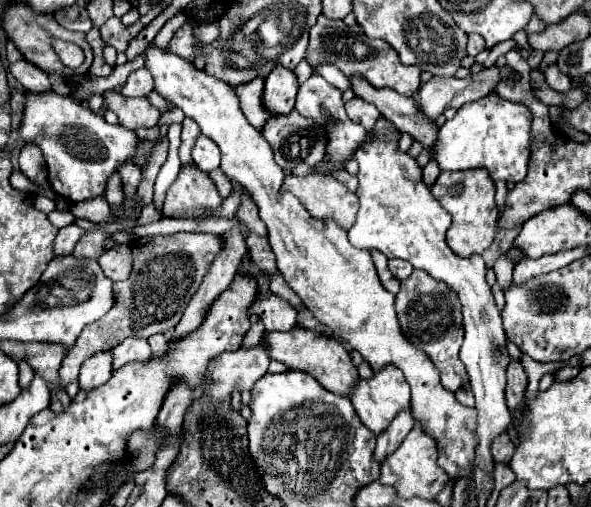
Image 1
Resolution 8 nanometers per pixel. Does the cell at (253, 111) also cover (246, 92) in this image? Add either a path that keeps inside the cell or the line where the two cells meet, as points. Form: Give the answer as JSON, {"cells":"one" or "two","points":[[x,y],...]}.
{"cells":"one","points":[[250,102]]}

